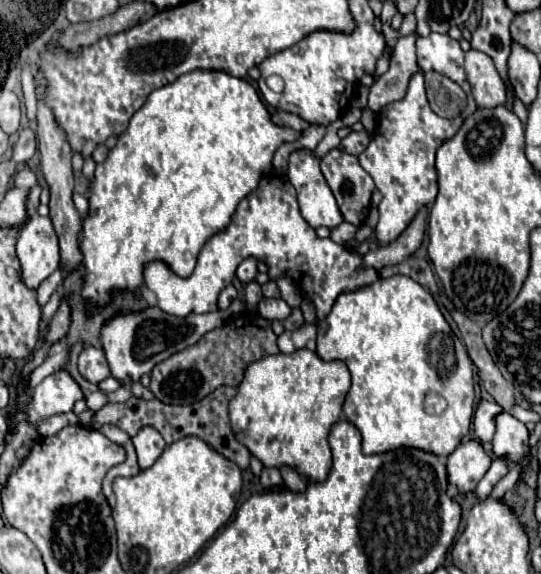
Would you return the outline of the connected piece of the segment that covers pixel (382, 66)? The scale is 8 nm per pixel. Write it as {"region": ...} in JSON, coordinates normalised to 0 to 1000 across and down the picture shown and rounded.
{"region":[[[713,82],[713,85],[710,85],[710,92],[706,92],[706,99],[702,99],[702,103],[699,103],[699,110],[695,110],[695,122],[689,131],[691,141],[695,141],[706,127],[713,127],[713,124],[717,124],[721,96],[725,96],[725,89],[721,89],[721,82]]]}

